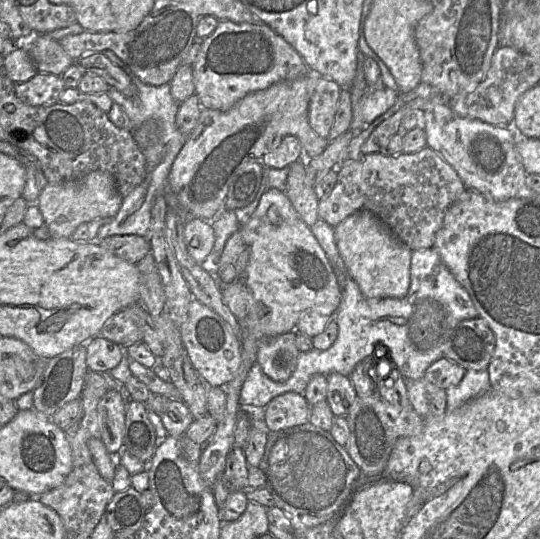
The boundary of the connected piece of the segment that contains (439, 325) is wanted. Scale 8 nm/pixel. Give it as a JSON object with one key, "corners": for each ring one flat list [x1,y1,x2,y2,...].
{"corners":[[435,249,412,251,410,287,402,298,369,299,361,293,348,273,337,272,336,277,341,290,341,301,333,316,338,325,335,342,327,350,313,348,308,352,300,352,296,368,285,382,273,381,255,363,242,386,240,407,251,404,265,408,274,397,283,393,304,394,315,374,327,376,339,373,350,376,360,361,373,359,372,355,378,345,385,346,388,359,397,367,404,380,423,378,428,367,442,358,450,331,460,321,478,317,468,292,445,266]]}

